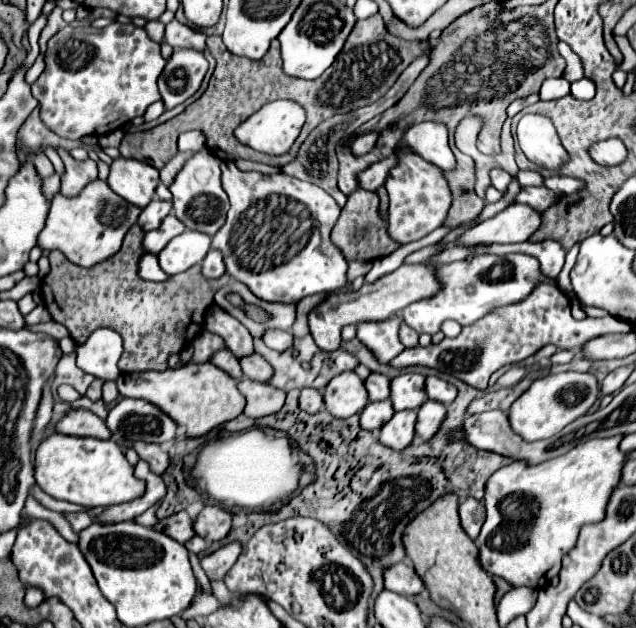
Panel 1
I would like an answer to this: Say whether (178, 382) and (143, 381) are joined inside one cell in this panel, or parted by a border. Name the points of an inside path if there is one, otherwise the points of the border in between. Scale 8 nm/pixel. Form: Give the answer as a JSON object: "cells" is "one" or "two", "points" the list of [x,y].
{"cells":"one","points":[[144,385]]}

